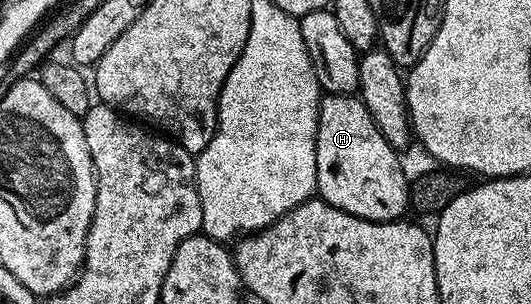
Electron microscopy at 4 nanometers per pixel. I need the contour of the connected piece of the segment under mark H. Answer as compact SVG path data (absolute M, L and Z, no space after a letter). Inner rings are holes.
M330 93L322 96L317 116L315 167L320 200L368 221L400 221L410 208L410 178L405 178L398 150L383 139L371 111L360 96Z

